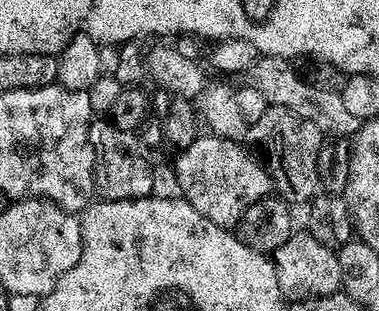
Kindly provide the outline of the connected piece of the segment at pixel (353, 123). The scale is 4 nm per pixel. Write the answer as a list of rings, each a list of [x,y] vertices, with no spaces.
[[[257,56],[250,70],[250,83],[258,87],[262,95],[266,95],[269,105],[286,107],[286,111],[294,111],[294,115],[314,123],[325,135],[351,138],[356,134],[362,123],[342,104],[340,94],[313,85],[311,80],[304,78],[303,81],[292,65],[295,64],[286,57]]]

